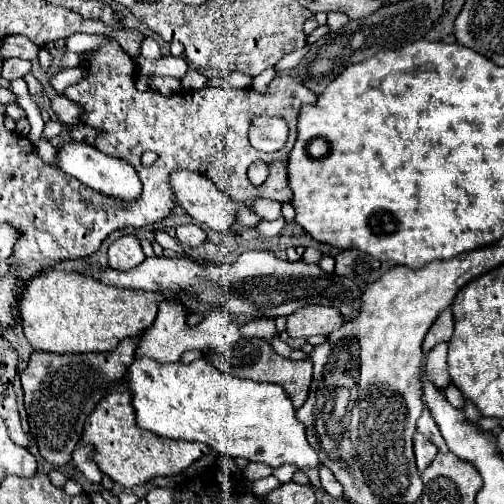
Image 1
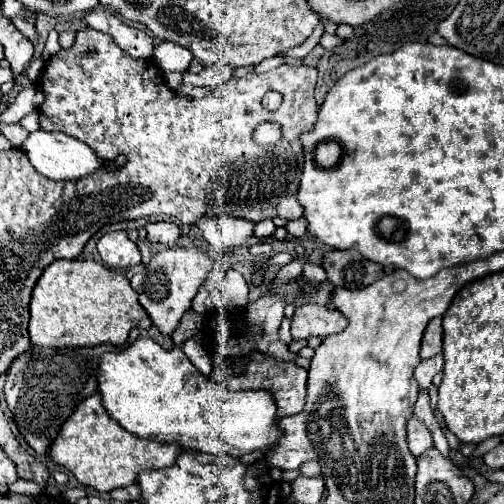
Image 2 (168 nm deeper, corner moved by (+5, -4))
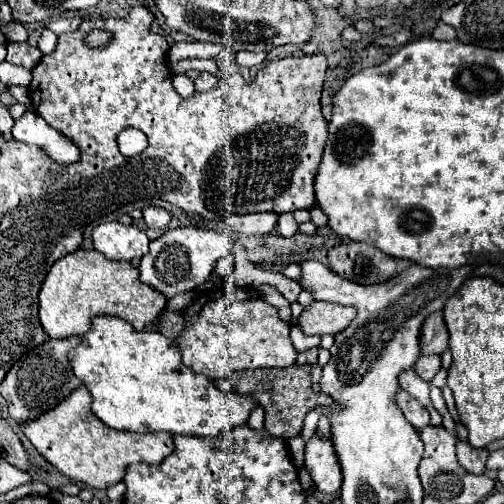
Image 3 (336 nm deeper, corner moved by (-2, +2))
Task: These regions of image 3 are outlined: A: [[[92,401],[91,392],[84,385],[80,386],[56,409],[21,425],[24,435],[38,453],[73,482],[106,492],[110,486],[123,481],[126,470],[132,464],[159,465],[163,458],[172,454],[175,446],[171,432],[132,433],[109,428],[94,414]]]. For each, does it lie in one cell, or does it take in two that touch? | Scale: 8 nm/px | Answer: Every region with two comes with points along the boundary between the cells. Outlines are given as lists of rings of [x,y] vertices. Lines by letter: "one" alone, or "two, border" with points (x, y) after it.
A: one

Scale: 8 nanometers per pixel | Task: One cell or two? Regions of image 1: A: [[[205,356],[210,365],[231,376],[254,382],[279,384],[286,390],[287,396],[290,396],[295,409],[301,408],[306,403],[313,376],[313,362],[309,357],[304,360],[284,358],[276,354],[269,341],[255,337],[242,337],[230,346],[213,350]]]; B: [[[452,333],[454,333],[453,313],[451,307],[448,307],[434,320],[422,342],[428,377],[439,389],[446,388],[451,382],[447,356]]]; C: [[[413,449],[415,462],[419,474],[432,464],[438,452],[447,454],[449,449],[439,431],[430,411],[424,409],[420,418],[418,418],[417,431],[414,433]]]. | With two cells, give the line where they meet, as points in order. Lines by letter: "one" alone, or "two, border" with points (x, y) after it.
A: one
B: two, border (448, 343), (446, 341), (437, 343), (426, 355)
C: two, border (417, 431), (419, 430), (427, 437), (439, 451)

